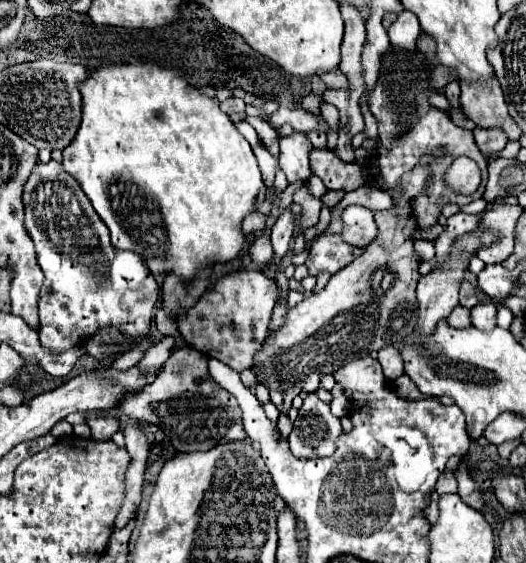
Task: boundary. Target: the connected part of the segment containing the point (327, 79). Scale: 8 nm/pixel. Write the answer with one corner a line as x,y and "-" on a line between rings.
331,70
331,72
321,72
317,74
329,88
345,88
347,86
347,78
339,72
339,70

